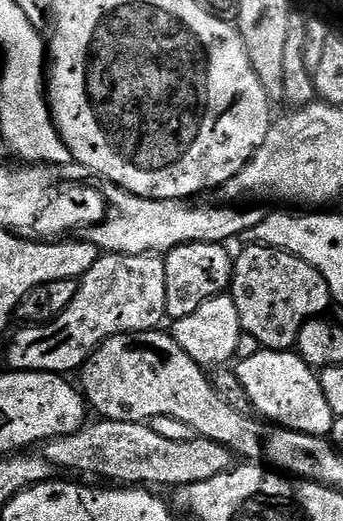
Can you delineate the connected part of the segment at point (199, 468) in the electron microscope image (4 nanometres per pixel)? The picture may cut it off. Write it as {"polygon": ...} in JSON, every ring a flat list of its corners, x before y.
{"polygon":[[105,419,87,423,72,435,53,437,41,446,41,456,55,470,67,469,67,474,87,473,90,477,103,477,103,482,117,483,122,487,158,487,174,485,185,487,192,483,204,483,204,479,216,479,216,475,235,468,236,458,228,447,207,437,194,436,191,441,174,442,163,439,141,421,108,421]]}

